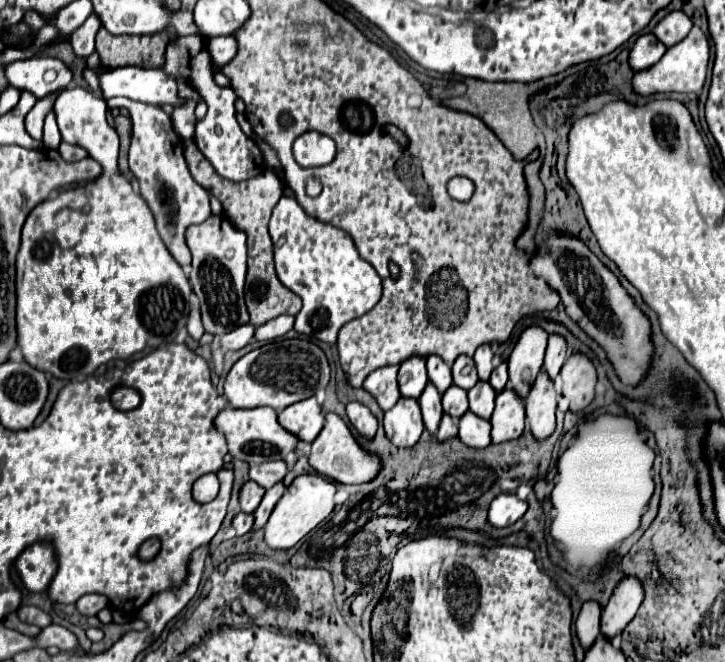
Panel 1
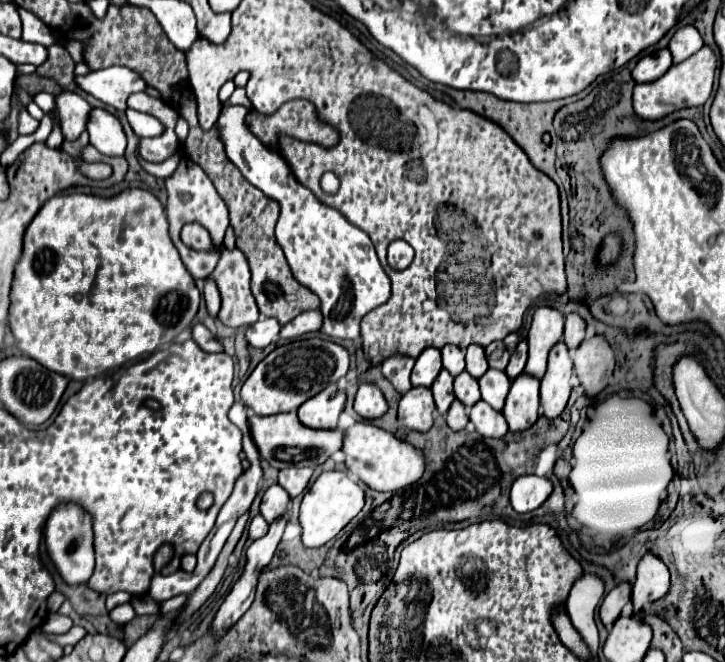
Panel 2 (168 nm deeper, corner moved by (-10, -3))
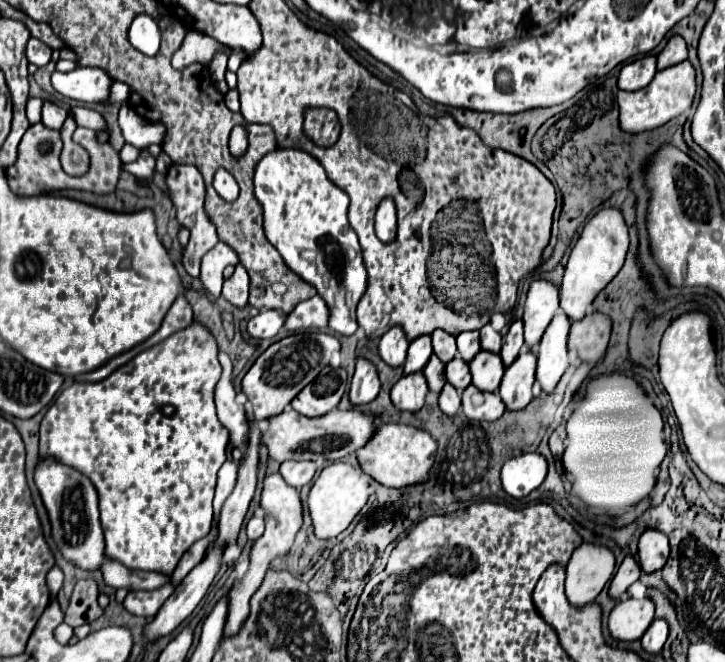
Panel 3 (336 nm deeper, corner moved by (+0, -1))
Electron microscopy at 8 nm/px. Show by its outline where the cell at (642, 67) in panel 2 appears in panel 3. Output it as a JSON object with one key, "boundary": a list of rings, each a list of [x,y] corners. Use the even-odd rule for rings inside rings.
{"boundary":[[[646,55],[632,63],[626,63],[618,77],[618,87],[622,91],[638,91],[646,87],[656,75],[656,57]]]}

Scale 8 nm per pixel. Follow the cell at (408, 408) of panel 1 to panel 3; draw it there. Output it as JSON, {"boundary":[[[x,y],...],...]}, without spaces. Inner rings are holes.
{"boundary":[[[410,373],[396,381],[392,387],[392,403],[400,411],[418,411],[424,405],[424,397],[428,393],[428,383],[424,373]]]}

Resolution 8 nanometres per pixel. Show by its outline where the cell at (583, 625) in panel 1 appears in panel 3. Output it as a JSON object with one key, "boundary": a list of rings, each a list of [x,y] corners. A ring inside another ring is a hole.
{"boundary":[[[626,555],[626,559],[622,561],[620,569],[616,571],[612,583],[610,583],[610,597],[612,599],[618,599],[622,591],[626,591],[628,585],[632,585],[634,581],[638,581],[642,569],[640,569],[640,563],[634,559],[634,555]]]}

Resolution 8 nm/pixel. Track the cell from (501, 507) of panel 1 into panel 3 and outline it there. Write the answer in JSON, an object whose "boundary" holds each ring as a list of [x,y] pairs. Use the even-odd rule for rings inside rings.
{"boundary":[[[522,453],[512,457],[502,467],[502,485],[508,495],[520,499],[526,497],[530,491],[540,487],[546,477],[548,461],[542,453]]]}

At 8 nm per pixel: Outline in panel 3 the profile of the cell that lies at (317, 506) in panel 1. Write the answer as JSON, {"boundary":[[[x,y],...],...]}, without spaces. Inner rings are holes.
{"boundary":[[[336,461],[328,465],[326,469],[322,469],[322,473],[314,481],[310,495],[308,495],[308,507],[310,507],[312,523],[316,529],[316,537],[330,539],[330,537],[340,535],[344,529],[348,529],[352,519],[360,513],[360,509],[368,501],[368,495],[370,495],[368,487],[370,487],[368,477],[360,471],[360,467],[354,467],[350,463]]]}

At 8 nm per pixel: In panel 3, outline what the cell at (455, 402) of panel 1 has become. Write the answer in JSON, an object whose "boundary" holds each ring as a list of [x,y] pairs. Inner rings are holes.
{"boundary":[[[454,357],[454,361],[446,363],[446,379],[458,389],[464,391],[470,385],[470,369],[468,363],[462,361],[462,357]]]}

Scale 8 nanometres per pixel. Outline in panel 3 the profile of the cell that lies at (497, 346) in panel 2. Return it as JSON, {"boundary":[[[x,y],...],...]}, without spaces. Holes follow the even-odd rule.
{"boundary":[[[486,323],[486,325],[480,329],[480,341],[482,341],[482,349],[492,351],[492,353],[500,353],[502,335],[500,335],[498,331],[494,331],[490,323]]]}

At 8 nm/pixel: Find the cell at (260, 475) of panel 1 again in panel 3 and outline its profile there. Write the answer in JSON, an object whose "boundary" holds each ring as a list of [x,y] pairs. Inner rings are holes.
{"boundary":[[[284,461],[280,465],[280,473],[292,487],[304,487],[308,485],[316,475],[316,463],[314,461]]]}

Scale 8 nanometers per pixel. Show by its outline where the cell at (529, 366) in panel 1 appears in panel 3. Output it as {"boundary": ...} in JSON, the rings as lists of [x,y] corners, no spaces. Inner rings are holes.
{"boundary":[[[546,279],[532,281],[524,307],[524,341],[526,347],[536,351],[536,345],[546,331],[548,323],[558,311],[558,285]]]}

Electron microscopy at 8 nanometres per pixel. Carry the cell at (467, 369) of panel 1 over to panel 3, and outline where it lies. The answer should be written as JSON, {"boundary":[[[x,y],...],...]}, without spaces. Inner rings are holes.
{"boundary":[[[478,331],[460,333],[456,339],[458,339],[458,355],[464,361],[470,361],[470,357],[474,357],[480,351],[480,335],[478,335]]]}

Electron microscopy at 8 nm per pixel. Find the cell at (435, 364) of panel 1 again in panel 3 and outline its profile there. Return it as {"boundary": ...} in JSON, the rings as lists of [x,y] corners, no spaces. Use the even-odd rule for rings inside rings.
{"boundary":[[[436,329],[432,333],[432,345],[434,353],[440,357],[442,363],[448,363],[456,355],[456,337],[446,333],[444,329]]]}

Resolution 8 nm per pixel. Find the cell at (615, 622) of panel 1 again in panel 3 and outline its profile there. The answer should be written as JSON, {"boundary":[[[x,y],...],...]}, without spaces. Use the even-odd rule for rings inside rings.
{"boundary":[[[646,529],[638,543],[638,555],[644,573],[660,571],[666,565],[666,559],[670,555],[668,537],[658,529]]]}

